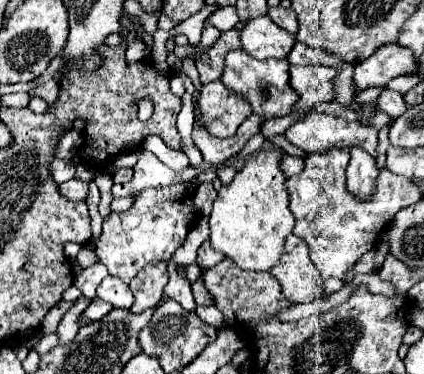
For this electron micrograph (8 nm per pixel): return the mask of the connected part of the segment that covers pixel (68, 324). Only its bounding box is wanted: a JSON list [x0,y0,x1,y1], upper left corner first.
[56,297,90,345]

